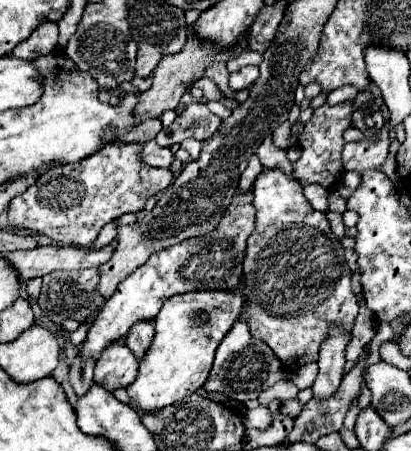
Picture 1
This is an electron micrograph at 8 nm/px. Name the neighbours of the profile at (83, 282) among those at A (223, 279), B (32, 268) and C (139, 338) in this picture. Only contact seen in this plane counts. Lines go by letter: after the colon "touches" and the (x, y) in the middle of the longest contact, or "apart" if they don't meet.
A: touches (102, 307)
B: touches (70, 270)
C: apart

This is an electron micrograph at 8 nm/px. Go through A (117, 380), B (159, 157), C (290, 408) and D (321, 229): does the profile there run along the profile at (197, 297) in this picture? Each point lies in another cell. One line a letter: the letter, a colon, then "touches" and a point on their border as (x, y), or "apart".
A: touches (135, 378)
B: apart
C: apart
D: touches (244, 298)

